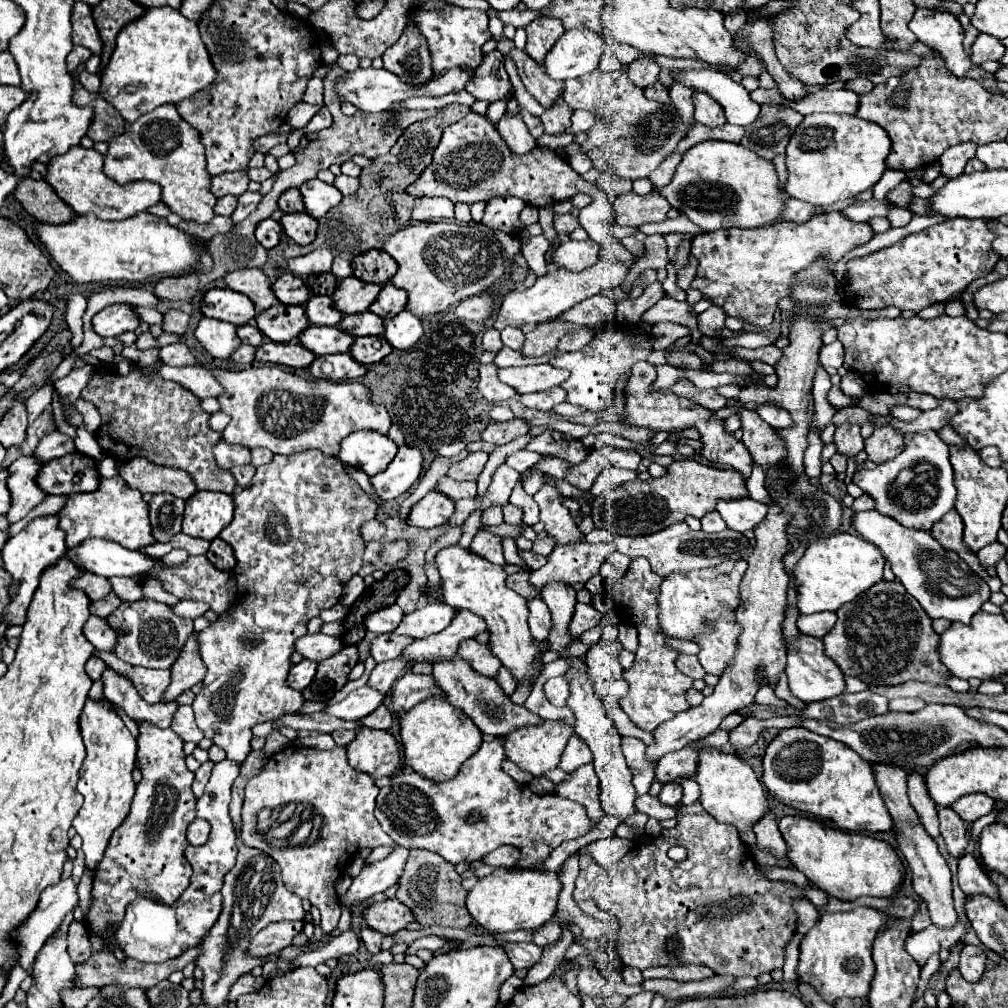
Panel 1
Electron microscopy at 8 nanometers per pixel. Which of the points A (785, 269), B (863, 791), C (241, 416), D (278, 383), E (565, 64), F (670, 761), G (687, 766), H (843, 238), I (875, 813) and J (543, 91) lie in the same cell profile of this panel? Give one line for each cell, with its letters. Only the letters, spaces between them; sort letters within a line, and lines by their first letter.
A H
B I
C D
E
F G
J

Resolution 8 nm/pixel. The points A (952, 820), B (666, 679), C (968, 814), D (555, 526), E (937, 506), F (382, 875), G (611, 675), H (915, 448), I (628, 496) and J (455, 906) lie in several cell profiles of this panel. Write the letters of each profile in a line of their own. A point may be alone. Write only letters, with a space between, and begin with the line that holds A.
A
B
C
D
E H
F
G
I
J

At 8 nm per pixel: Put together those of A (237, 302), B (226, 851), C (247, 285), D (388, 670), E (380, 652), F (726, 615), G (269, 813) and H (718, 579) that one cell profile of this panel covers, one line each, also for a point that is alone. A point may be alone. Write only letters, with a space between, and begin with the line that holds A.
A
B
C
D
E
F H
G

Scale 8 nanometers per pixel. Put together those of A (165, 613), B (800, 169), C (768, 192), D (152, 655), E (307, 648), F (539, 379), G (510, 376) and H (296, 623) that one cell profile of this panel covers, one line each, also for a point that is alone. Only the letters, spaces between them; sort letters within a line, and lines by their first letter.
A D
B
C
E
F G
H

